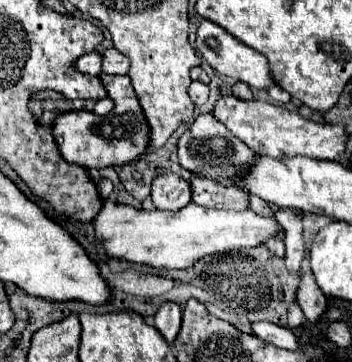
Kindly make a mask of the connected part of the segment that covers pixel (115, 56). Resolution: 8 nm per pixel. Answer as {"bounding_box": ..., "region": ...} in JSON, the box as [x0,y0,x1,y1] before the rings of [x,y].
{"bounding_box":[101,48,129,74],"region":[[[107,48],[103,52],[103,62],[101,62],[101,72],[105,74],[127,74],[129,70],[129,60],[115,48]]]}

